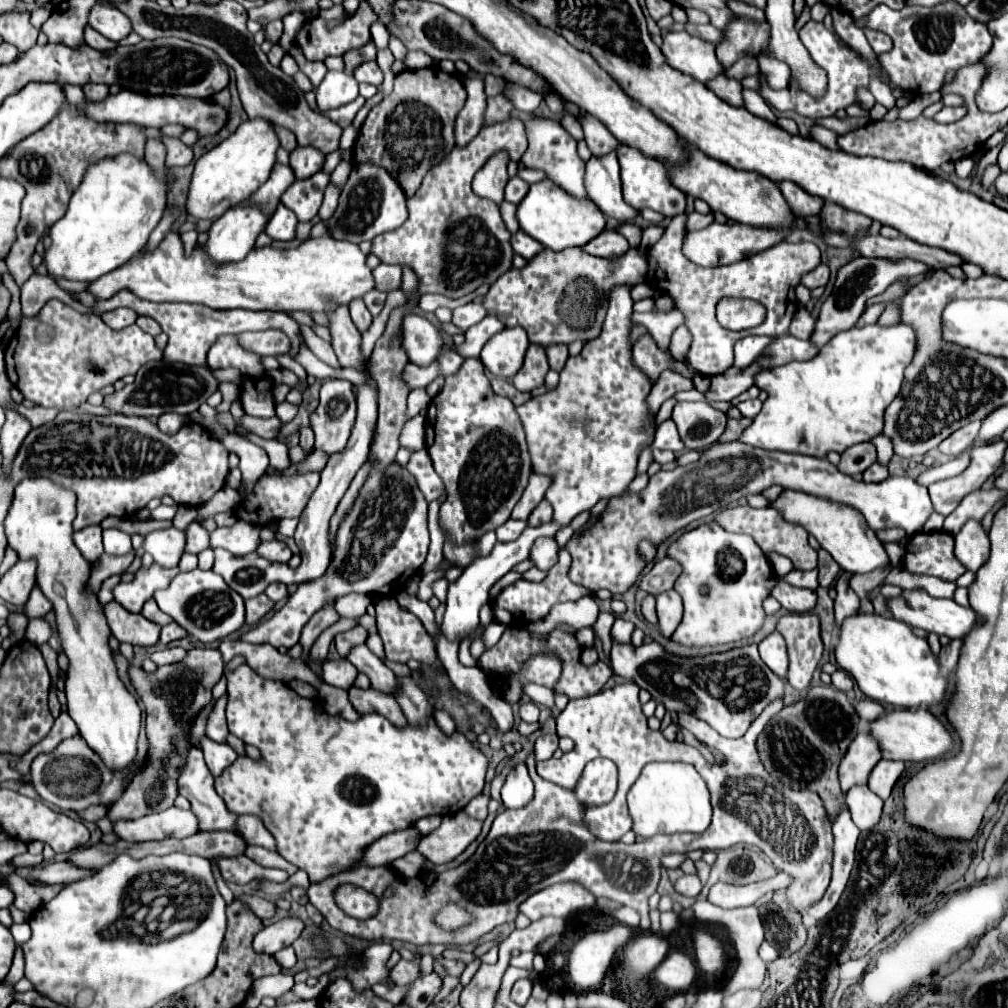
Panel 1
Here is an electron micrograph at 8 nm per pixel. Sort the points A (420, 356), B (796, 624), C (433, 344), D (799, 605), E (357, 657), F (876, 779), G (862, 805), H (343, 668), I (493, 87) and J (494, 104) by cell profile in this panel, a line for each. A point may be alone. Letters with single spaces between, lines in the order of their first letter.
A C
B
D
E
F
G
H
I
J

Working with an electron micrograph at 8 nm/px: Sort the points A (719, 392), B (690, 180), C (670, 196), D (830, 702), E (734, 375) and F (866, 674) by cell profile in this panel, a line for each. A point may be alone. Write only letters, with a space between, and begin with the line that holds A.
A E
B
C
D
F

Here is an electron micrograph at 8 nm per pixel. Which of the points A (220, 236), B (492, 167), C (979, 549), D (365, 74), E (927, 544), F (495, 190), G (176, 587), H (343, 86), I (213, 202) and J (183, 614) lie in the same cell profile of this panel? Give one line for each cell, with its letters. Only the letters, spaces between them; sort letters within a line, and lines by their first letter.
A
B F
C
D
E
G J
H
I

